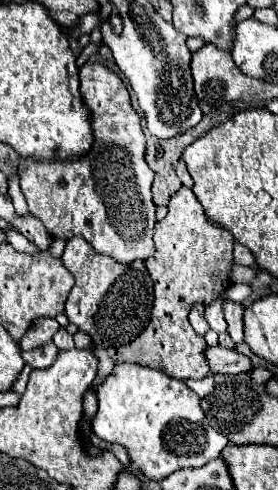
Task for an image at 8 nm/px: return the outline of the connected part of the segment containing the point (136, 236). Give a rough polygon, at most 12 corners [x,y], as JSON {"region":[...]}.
{"region":[[79,69],[93,147],[21,159],[33,217],[121,263],[155,253],[153,171],[119,75]]}

